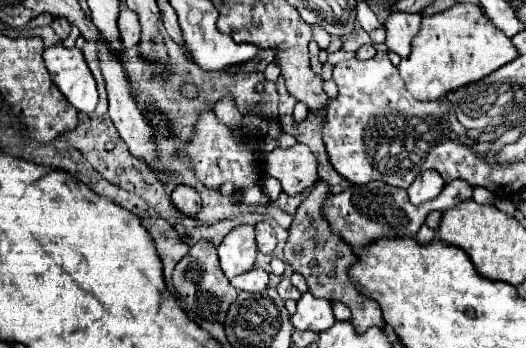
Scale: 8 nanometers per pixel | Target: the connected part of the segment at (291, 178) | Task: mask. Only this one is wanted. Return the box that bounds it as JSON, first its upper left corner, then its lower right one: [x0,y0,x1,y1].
[265,144,317,196]

